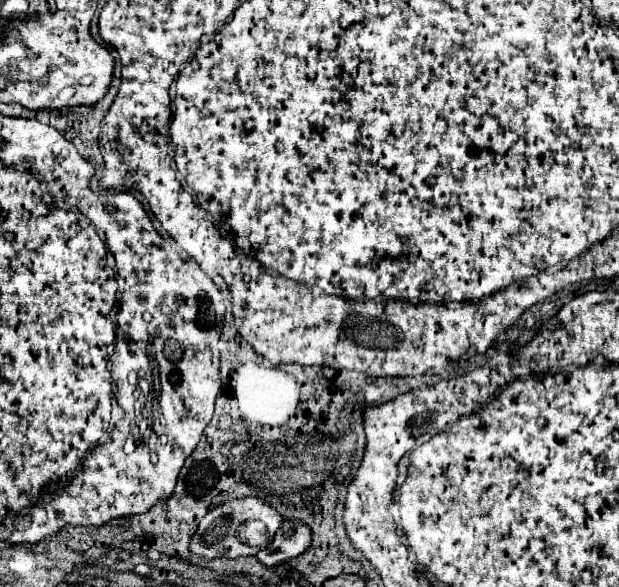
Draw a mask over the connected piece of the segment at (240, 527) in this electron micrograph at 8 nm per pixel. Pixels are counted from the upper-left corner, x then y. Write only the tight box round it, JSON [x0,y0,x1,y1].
[190,497,284,559]

